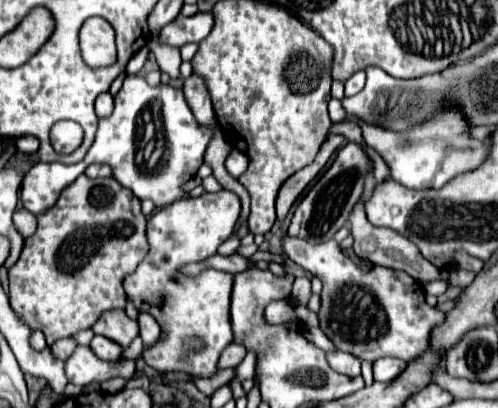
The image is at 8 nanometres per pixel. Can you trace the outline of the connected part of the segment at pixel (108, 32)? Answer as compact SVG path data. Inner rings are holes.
M90 17L80 29L80 51L88 67L106 67L116 63L114 29L102 17Z

